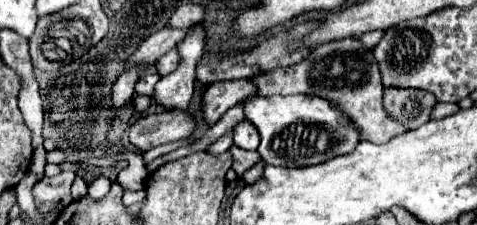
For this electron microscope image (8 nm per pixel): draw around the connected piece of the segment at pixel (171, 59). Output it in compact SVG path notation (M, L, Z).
M168 51L164 57L160 57L160 61L156 61L156 71L158 71L158 75L168 75L168 73L172 73L176 67L178 67L178 63L180 63L180 55L178 55L178 51Z

